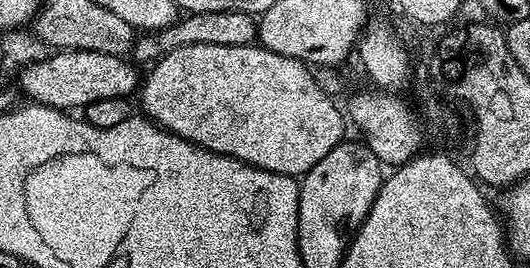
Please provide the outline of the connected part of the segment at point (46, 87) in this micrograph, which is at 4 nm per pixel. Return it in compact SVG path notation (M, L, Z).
M54 51L45 60L25 66L17 74L16 85L31 102L63 111L82 111L88 103L96 103L96 99L129 98L130 92L139 88L139 70L126 60L125 56L104 55L100 51Z

